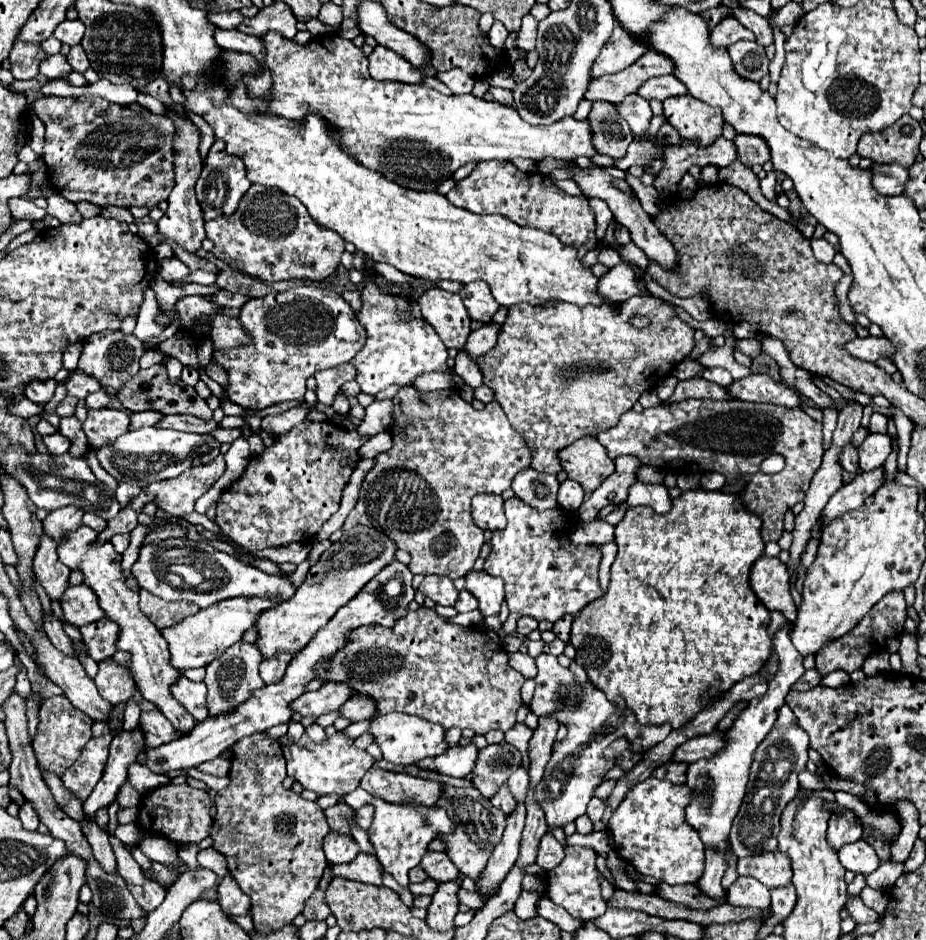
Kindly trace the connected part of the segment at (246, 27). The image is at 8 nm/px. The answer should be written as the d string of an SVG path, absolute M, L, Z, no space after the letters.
M272 2L270 6L264 6L262 10L258 10L254 18L244 18L238 24L238 30L244 34L254 34L254 36L262 36L268 30L276 30L284 38L294 38L294 34L298 32L296 22L298 20L294 20L294 14L290 12L288 4Z

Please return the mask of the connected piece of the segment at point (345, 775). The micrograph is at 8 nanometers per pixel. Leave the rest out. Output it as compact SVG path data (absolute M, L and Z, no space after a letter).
M336 732L328 736L324 742L312 742L306 734L300 740L290 740L288 736L280 738L282 752L288 764L288 776L298 780L304 788L314 790L318 794L338 794L346 796L348 792L356 790L362 776L372 768L374 758L364 750L356 748L354 740L348 738L344 732Z

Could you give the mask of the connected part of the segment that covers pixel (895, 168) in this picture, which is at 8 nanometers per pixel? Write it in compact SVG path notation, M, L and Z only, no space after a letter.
M874 164L874 188L886 196L896 196L904 192L904 184L908 180L908 168L898 164Z

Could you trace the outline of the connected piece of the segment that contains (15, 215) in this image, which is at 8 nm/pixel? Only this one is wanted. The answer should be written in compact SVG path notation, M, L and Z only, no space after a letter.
M12 198L8 201L13 221L32 220L37 221L44 218L47 214L45 209L37 207L33 202L22 198Z

